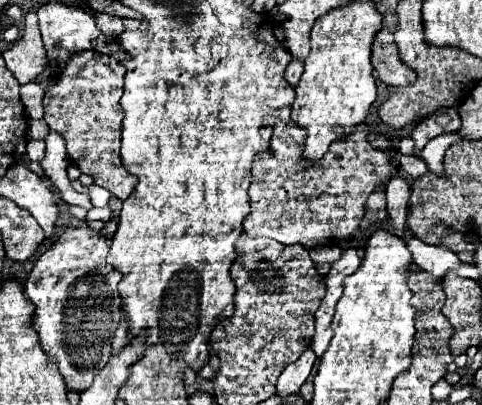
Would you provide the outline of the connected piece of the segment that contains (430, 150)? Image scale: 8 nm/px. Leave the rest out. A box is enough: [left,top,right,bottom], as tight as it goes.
[420,133,464,173]

